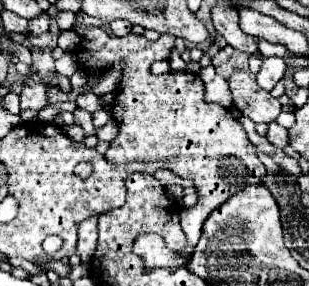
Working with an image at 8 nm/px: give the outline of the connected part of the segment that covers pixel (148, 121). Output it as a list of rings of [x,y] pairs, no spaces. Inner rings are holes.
[[[75,25],[81,35],[81,45],[77,47],[77,63],[85,73],[97,73],[115,67],[121,59],[125,61],[121,83],[117,87],[117,99],[113,103],[113,117],[119,125],[119,135],[111,141],[105,157],[113,165],[127,161],[169,161],[169,169],[179,177],[191,179],[199,201],[195,207],[180,211],[180,223],[187,235],[187,247],[175,253],[166,247],[157,233],[145,233],[135,239],[133,253],[137,253],[147,265],[177,269],[189,261],[195,245],[201,237],[205,219],[227,201],[231,195],[239,193],[247,185],[261,185],[267,169],[259,161],[255,145],[247,139],[241,123],[231,115],[229,109],[217,103],[203,103],[203,83],[193,73],[167,73],[153,75],[149,71],[153,61],[166,60],[174,48],[173,35],[161,35],[157,41],[149,41],[143,35],[129,33],[125,37],[109,37],[99,27]],[[83,63],[83,67],[81,67]]]

